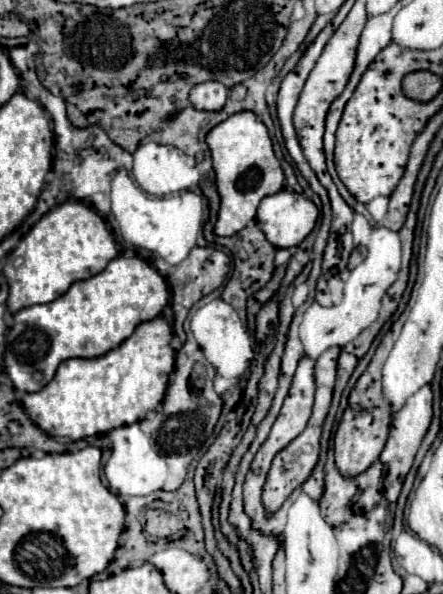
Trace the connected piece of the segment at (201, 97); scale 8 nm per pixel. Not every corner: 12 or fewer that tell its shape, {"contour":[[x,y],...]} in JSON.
{"contour":[[205,81],[189,91],[189,103],[201,111],[219,111],[227,87]]}

